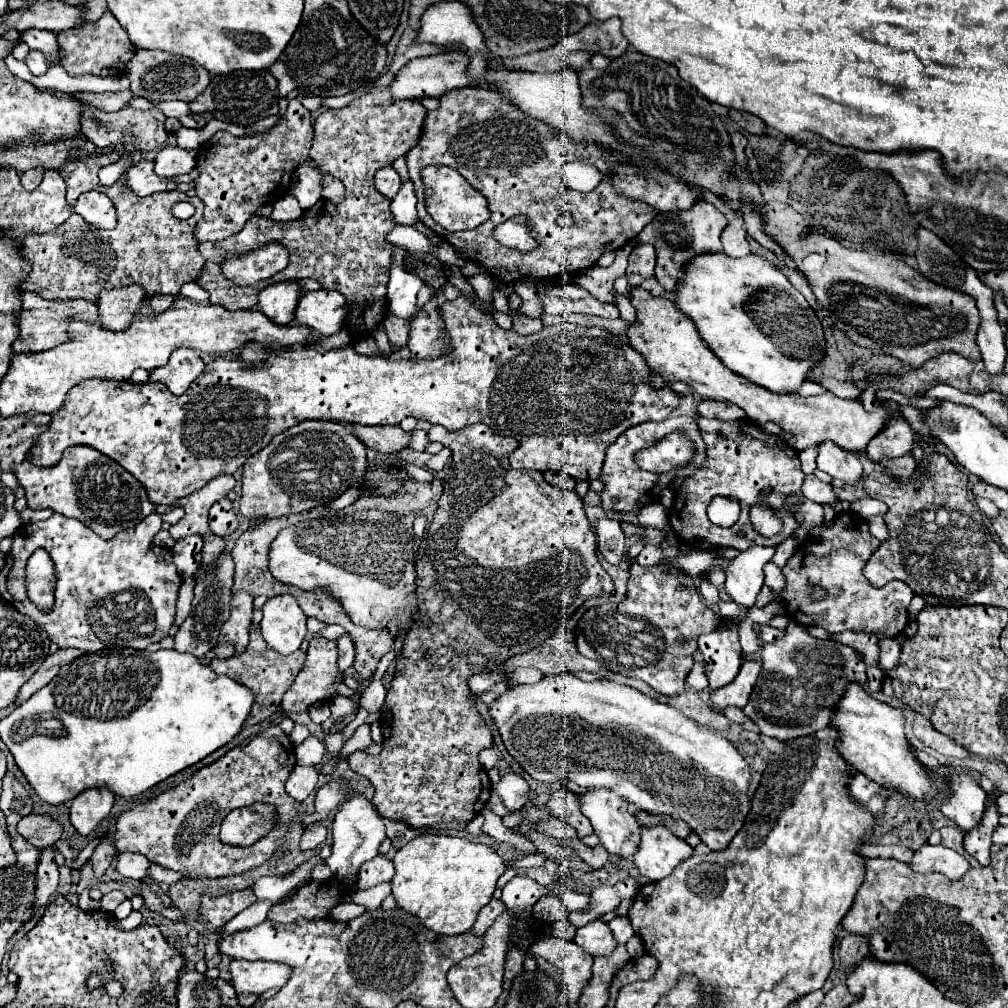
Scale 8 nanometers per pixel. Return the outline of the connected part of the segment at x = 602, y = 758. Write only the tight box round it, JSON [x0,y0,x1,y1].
[489,675,751,851]

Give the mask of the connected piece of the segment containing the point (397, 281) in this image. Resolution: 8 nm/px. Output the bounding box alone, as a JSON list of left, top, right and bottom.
[387,247,417,319]

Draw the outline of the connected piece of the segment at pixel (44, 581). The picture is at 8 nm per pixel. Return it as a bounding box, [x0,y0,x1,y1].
[27,549,53,611]

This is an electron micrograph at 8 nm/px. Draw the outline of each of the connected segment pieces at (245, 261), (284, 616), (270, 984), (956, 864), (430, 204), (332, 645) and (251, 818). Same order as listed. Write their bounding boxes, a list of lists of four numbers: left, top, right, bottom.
[[221,243,289,285],[261,593,307,653],[231,961,291,993],[909,843,969,881],[423,165,489,231],[281,633,343,713],[219,803,277,847]]

